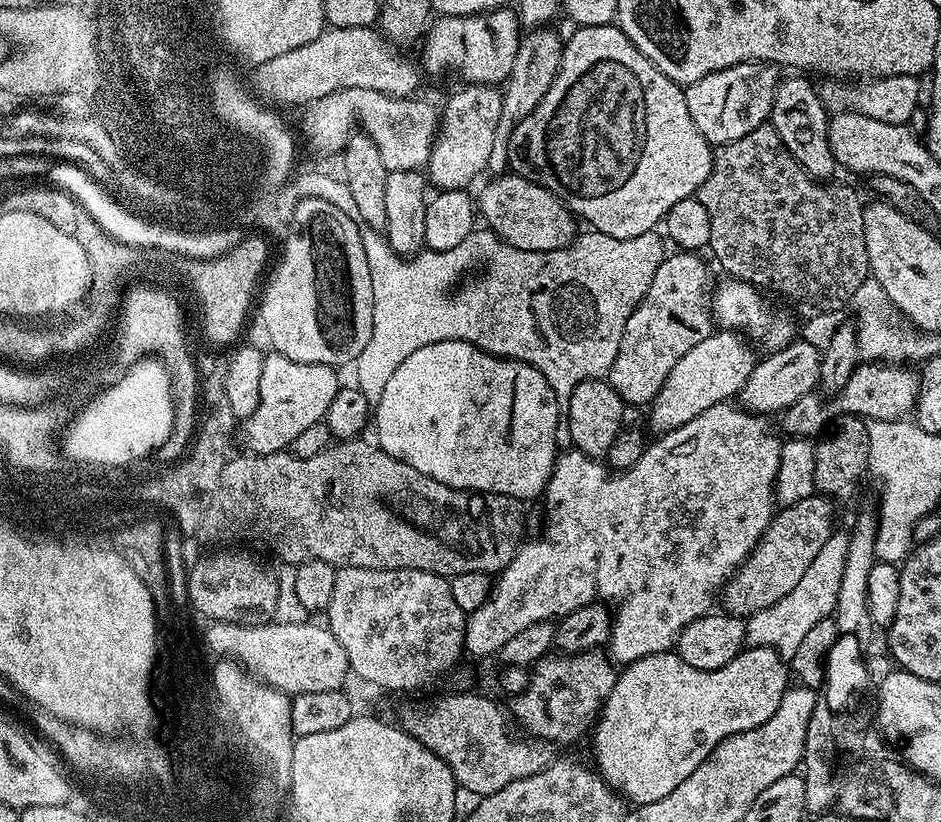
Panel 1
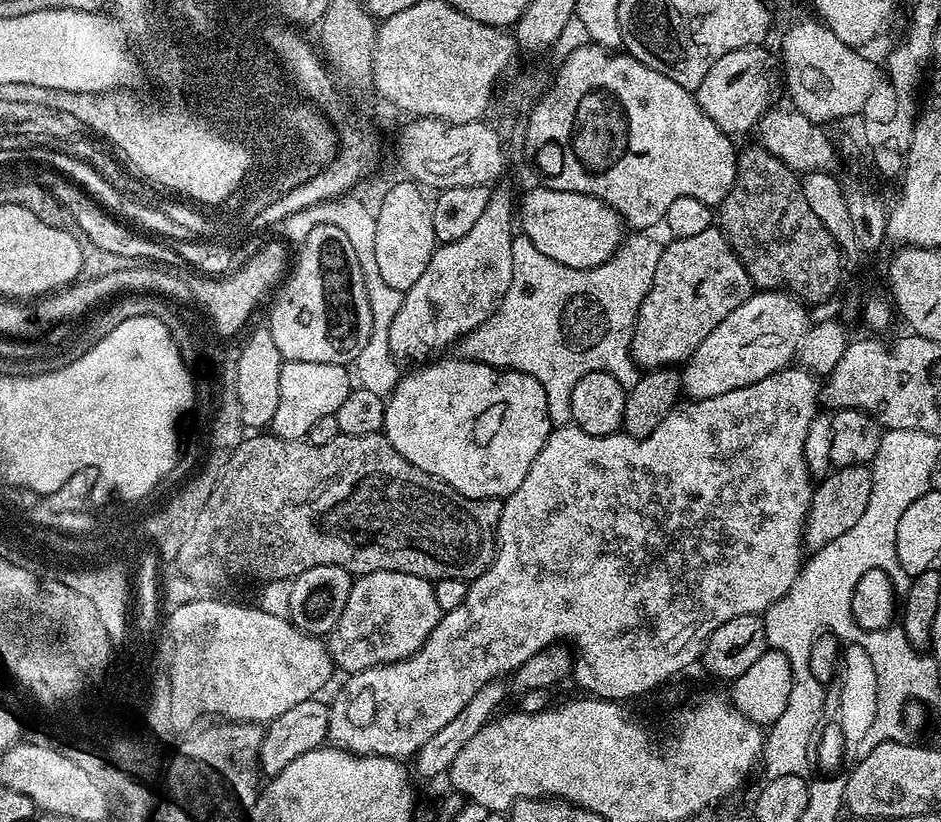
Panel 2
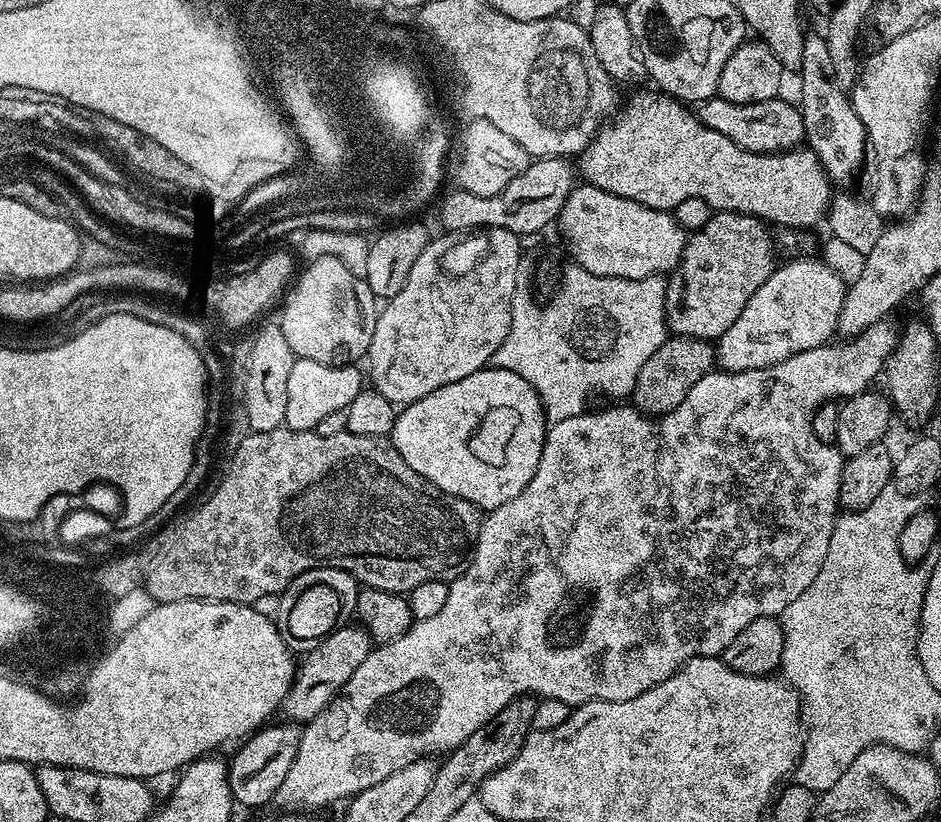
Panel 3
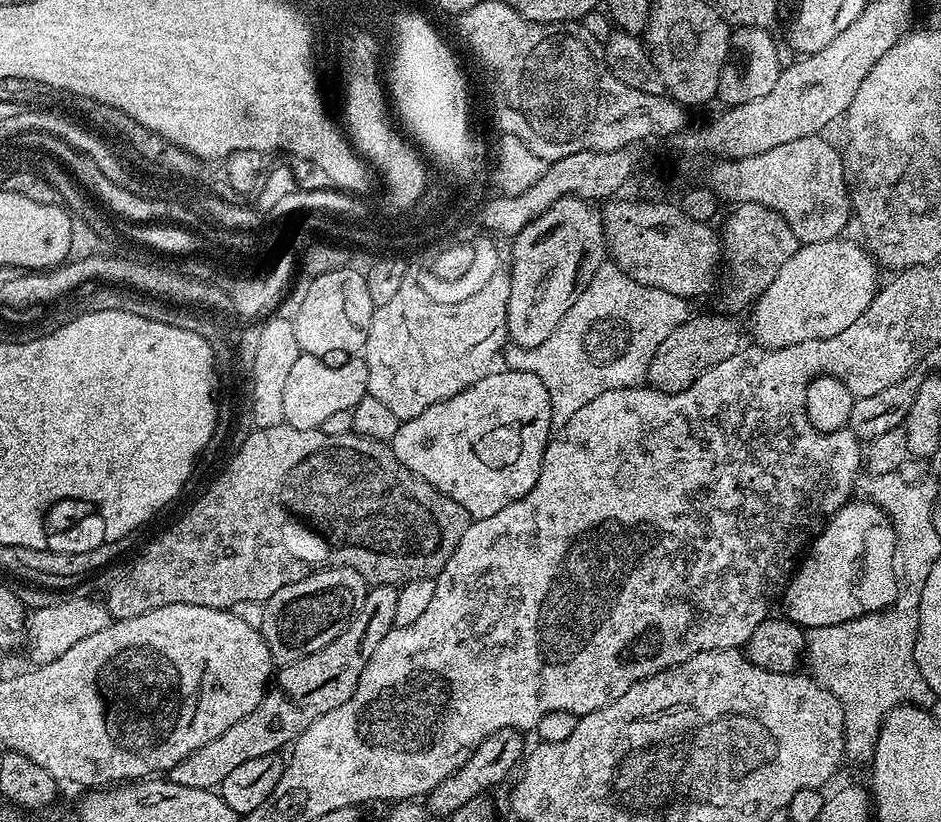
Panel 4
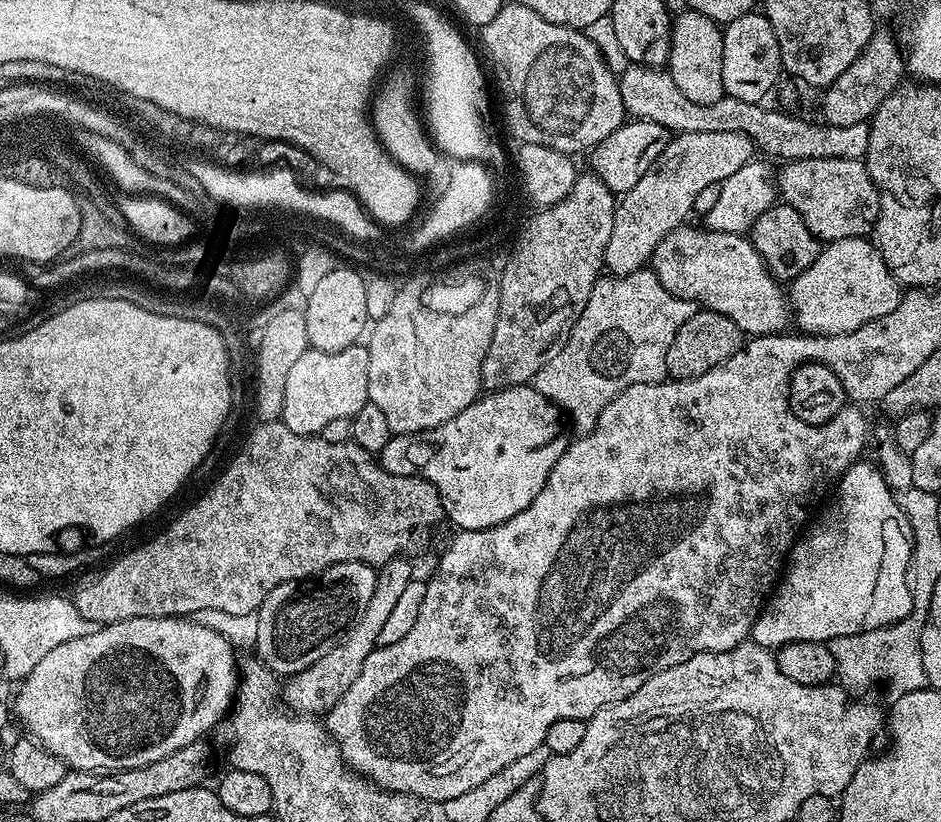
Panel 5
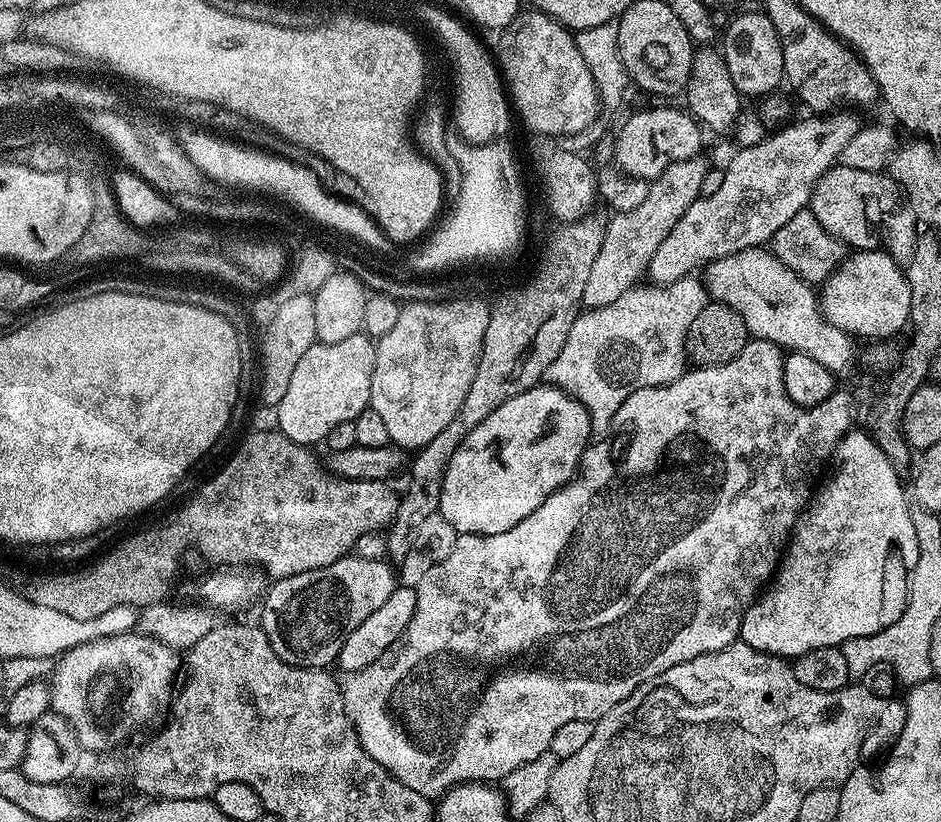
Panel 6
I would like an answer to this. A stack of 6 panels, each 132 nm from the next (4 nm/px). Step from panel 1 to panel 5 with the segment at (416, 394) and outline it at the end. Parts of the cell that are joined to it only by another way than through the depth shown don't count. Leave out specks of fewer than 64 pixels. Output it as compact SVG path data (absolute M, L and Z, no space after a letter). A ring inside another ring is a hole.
M528 384L517 388L504 388L501 392L481 395L462 414L454 414L450 422L434 426L429 432L411 432L405 436L393 435L390 442L378 453L380 466L390 474L399 476L420 476L435 486L444 504L444 515L453 520L457 529L473 532L498 526L514 514L526 510L534 498L546 486L550 470L568 449L569 437L560 436L562 413L545 396Z

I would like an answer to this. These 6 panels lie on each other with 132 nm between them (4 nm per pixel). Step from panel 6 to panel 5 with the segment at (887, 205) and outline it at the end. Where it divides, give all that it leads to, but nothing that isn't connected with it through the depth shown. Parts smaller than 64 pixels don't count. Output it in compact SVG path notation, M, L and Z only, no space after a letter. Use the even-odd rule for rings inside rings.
M802 158L783 165L778 176L778 192L783 203L794 206L798 214L802 214L802 222L806 222L809 230L821 242L838 238L867 237L875 229L876 220L882 215L882 197L876 184L870 178L868 167L863 160L850 158Z

